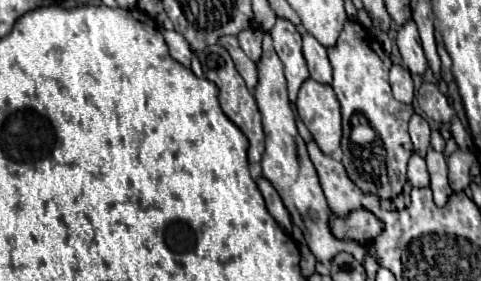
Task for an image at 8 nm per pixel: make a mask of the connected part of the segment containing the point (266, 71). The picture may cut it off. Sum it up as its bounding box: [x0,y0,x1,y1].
[254,32,366,264]

